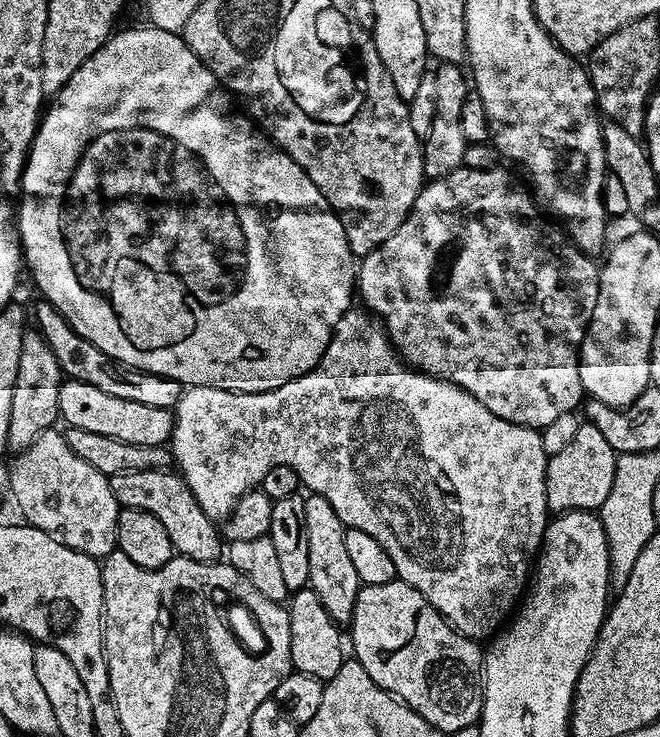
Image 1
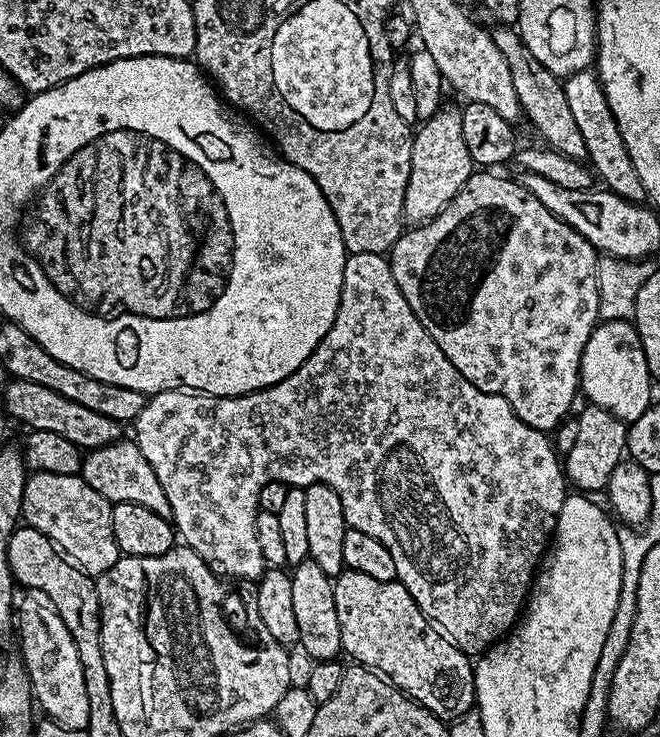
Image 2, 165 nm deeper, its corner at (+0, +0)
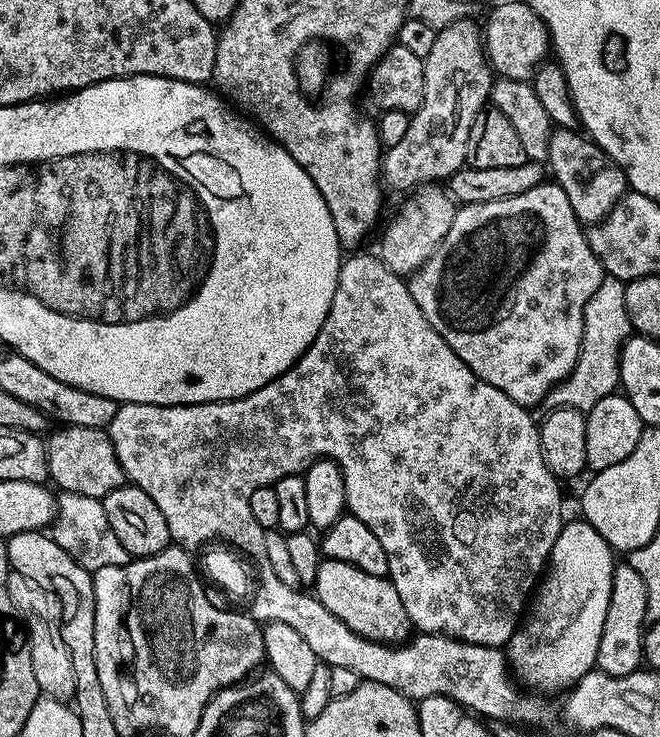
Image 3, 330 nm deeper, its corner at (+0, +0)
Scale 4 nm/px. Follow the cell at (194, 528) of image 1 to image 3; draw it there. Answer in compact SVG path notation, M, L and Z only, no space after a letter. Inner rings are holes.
M60 426L47 437L48 475L51 483L57 484L60 492L86 494L103 501L110 490L118 490L126 483L124 470L116 457L107 431L86 426ZM53 435L53 436L52 436ZM52 436L52 437L51 437Z

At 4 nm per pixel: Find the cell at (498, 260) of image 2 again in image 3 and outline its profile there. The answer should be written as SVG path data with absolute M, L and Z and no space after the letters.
M545 182L534 186L534 190L526 190L526 194L514 194L514 198L498 198L498 202L478 202L457 207L456 217L454 222L450 222L446 238L442 238L438 250L430 254L426 263L412 273L407 285L414 302L418 302L418 310L426 314L426 322L430 322L430 326L434 326L438 334L442 334L450 350L454 350L454 354L458 354L458 358L462 358L462 362L466 362L466 366L470 366L470 370L474 370L478 378L502 390L502 394L518 402L520 408L532 410L535 409L535 404L536 407L543 405L546 394L550 394L553 386L560 384L574 370L582 346L586 302L590 302L594 290L598 290L605 275L600 259L588 244L585 225L574 214L570 198L566 198L566 190L559 188L555 182Z

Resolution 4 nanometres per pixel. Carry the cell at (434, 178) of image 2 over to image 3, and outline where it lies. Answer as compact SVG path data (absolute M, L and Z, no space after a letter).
M435 183L415 189L405 200L408 201L380 240L378 255L391 272L408 278L426 263L430 254L434 254L434 250L438 250L442 238L446 238L447 232L450 231L450 222L454 222L458 204L443 187Z

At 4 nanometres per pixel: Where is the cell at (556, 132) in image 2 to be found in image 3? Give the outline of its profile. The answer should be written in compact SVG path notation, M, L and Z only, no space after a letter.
M556 128L553 131L546 164L551 179L559 188L566 190L566 198L570 198L574 214L585 226L599 224L629 191L628 179L624 177L622 169L587 135L570 128Z

